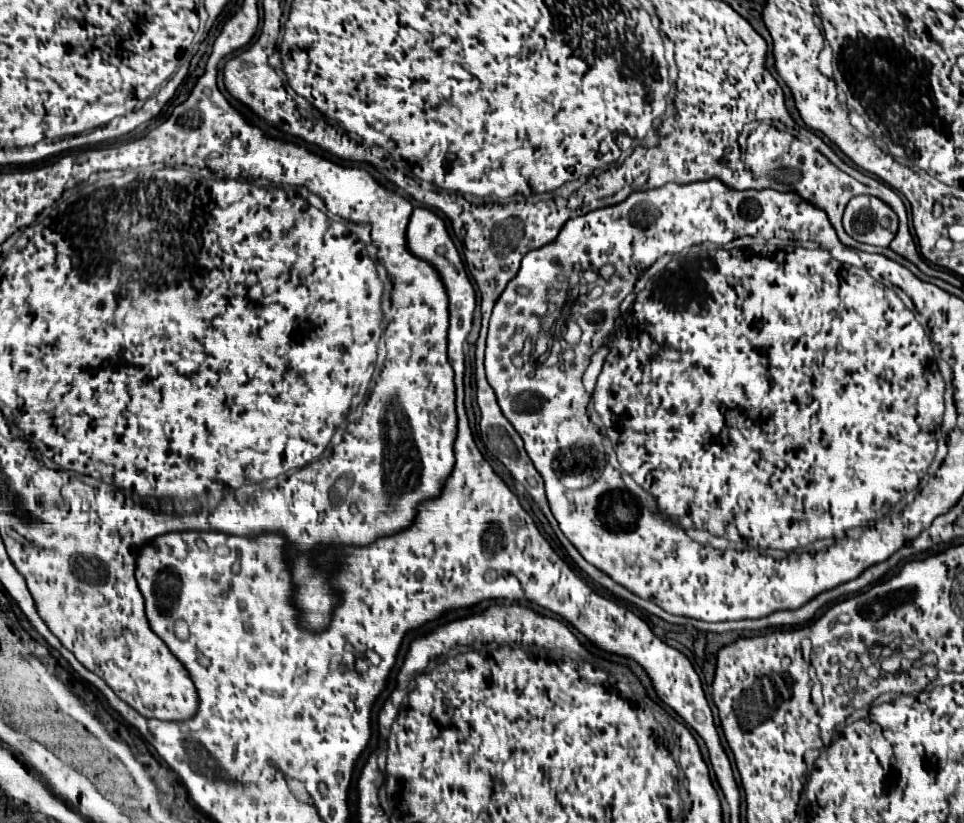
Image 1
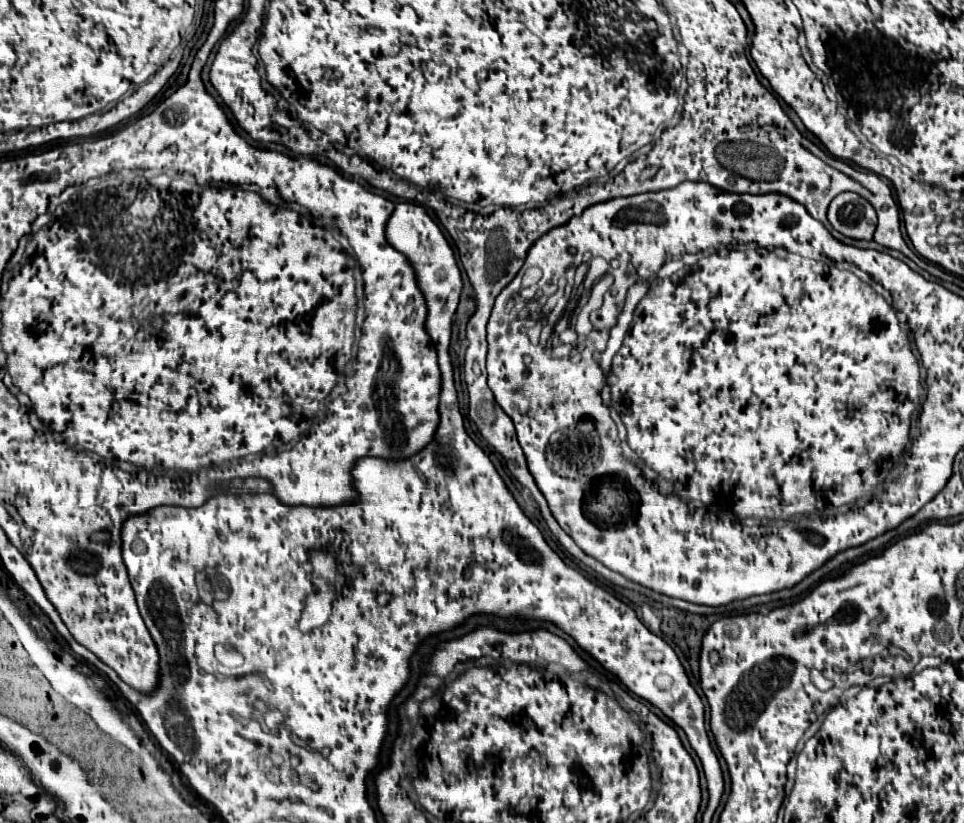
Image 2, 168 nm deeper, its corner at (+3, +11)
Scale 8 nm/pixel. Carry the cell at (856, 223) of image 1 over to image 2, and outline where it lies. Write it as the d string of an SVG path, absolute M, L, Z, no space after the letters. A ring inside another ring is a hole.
M839 193L829 205L829 223L851 239L871 241L877 229L875 207L857 193Z

